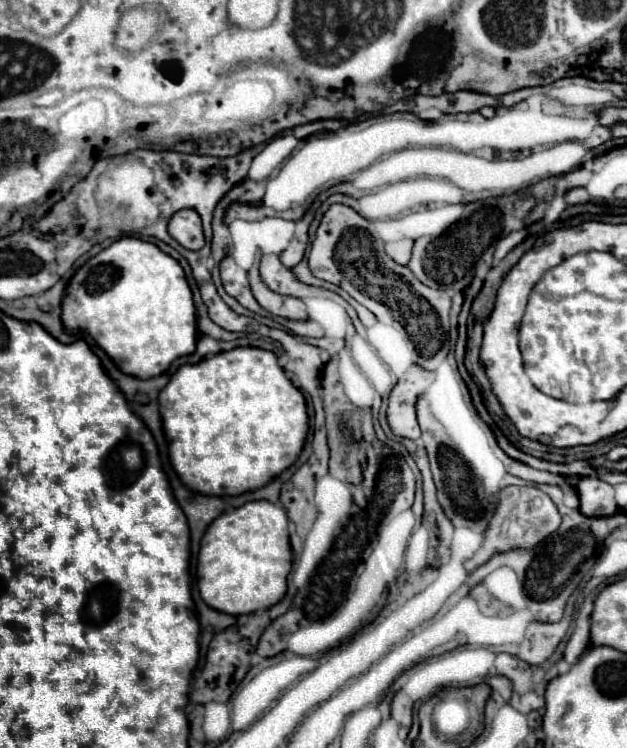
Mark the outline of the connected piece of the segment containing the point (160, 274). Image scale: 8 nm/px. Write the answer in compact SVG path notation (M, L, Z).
M139 238L115 240L109 248L101 250L75 272L63 298L61 318L67 332L89 332L93 340L115 360L121 372L137 378L159 376L179 356L193 354L199 334L193 292L181 264L163 250L159 250L157 244Z

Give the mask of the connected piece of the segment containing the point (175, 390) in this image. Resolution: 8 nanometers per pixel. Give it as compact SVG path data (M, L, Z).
M249 346L247 348L233 348L229 352L219 352L215 356L209 356L205 360L201 360L199 364L181 366L173 374L169 384L161 390L159 408L161 408L161 418L163 418L163 430L165 430L165 436L169 440L169 458L171 458L173 468L177 470L177 474L181 476L185 486L189 486L195 492L209 494L209 496L237 496L237 494L251 492L251 490L265 486L267 482L277 478L285 468L289 468L299 458L299 452L305 444L307 430L309 430L309 416L307 416L307 406L305 406L303 394L285 376L283 368L277 364L277 356L269 350L263 350L263 348L249 348Z

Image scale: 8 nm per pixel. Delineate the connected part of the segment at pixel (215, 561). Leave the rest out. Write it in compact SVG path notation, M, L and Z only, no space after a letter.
M267 500L247 502L237 510L225 512L217 520L213 520L201 540L197 562L197 586L205 604L233 616L249 614L261 608L267 610L275 606L287 592L287 576L293 566L293 550L289 544L287 526L289 526L287 512L281 506L271 504Z

